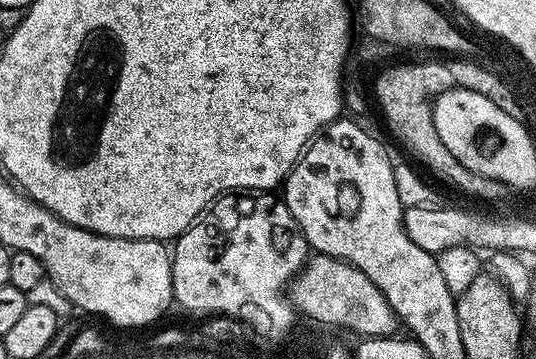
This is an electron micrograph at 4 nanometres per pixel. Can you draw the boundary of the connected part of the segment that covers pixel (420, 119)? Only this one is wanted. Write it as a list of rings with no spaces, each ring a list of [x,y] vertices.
[[[420,61],[417,65],[396,65],[388,69],[376,81],[376,101],[392,128],[396,137],[404,140],[404,145],[424,165],[429,165],[438,176],[452,185],[457,185],[468,197],[481,197],[484,201],[496,201],[506,187],[498,179],[484,177],[480,173],[470,171],[446,151],[446,143],[438,139],[438,131],[434,127],[432,102],[439,93],[453,88],[454,82],[447,64],[439,65],[436,61]]]

